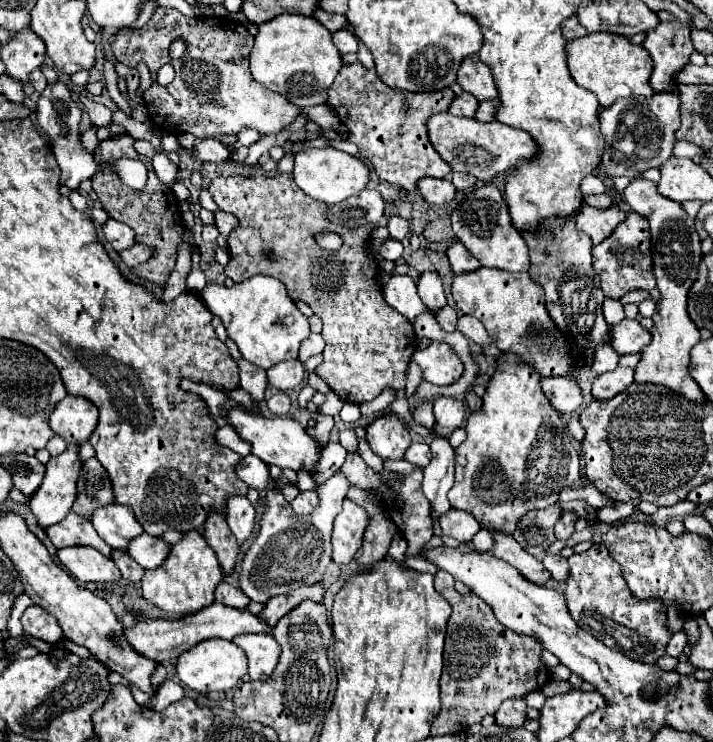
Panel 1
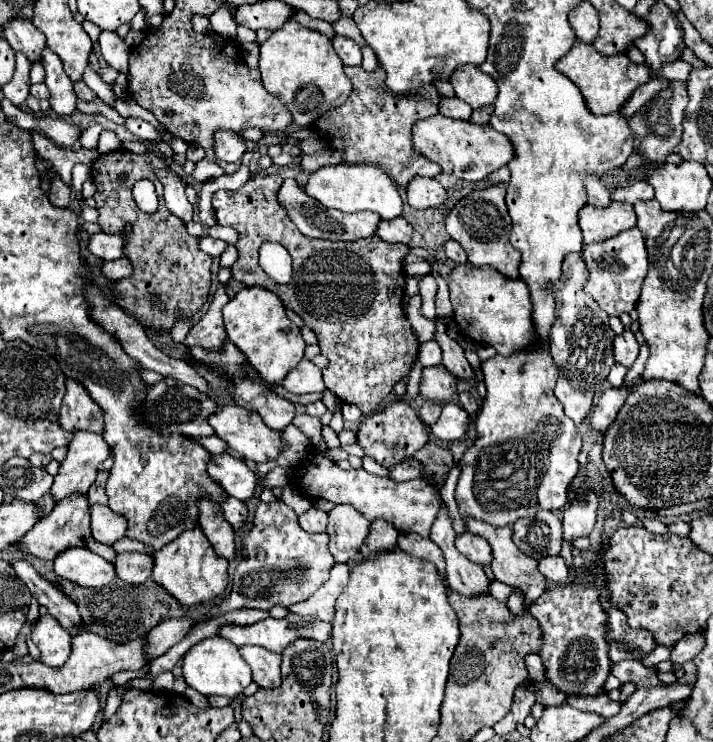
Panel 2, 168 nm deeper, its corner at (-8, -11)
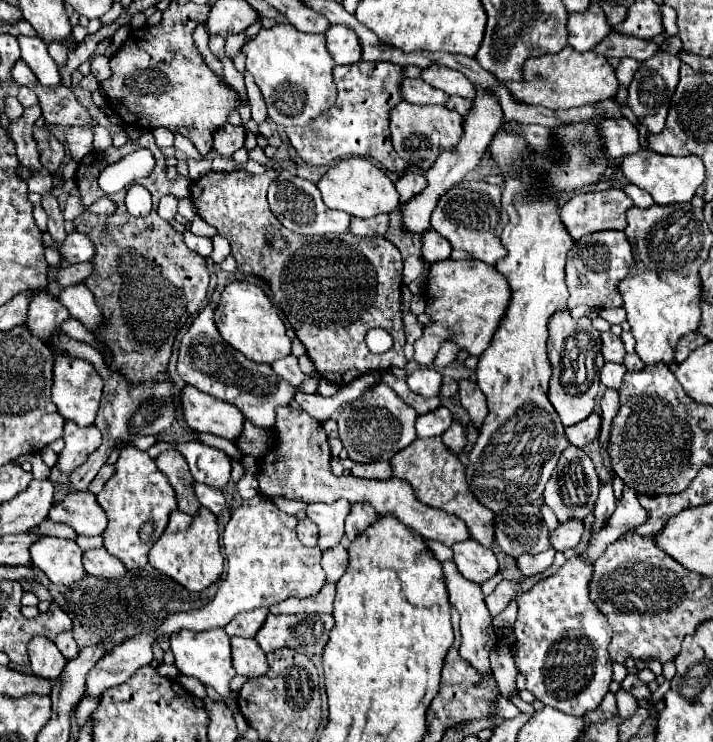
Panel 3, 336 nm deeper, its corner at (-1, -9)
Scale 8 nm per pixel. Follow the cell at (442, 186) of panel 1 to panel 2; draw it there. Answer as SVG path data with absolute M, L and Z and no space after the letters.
M414 178L406 192L412 208L438 208L446 202L446 190L434 178Z

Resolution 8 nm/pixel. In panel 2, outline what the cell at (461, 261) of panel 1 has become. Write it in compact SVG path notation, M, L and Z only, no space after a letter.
M448 240L448 242L444 244L444 254L446 254L448 260L452 260L452 262L456 262L456 264L468 264L466 252L464 252L464 248L460 248L460 244L458 244L456 240Z

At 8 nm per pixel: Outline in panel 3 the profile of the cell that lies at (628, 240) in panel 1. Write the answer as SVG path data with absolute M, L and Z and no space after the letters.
M605 230L589 234L575 242L573 250L567 256L567 268L565 268L565 280L569 288L569 308L575 308L579 304L607 310L607 308L621 308L623 300L619 294L619 282L631 272L635 266L631 244L623 230Z

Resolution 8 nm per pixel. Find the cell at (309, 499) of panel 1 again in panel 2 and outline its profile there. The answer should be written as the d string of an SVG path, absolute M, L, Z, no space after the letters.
M310 508L306 514L300 516L300 526L306 532L314 532L314 534L324 532L326 524L328 524L328 512L322 512L318 508Z

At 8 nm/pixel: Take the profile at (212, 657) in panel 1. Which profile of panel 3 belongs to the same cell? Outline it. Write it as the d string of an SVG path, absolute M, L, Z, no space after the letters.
M183 630L181 634L173 634L171 652L175 656L175 666L179 668L181 674L197 678L205 686L215 688L221 696L227 696L231 692L229 682L235 676L235 668L233 668L233 662L231 662L229 636L223 630L209 630L209 632Z

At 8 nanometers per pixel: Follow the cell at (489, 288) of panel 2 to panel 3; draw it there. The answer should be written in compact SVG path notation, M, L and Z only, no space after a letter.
M441 260L431 264L425 298L427 314L433 318L433 324L425 326L423 336L413 346L415 362L421 366L431 366L445 340L455 342L473 356L479 356L485 348L489 348L509 306L511 288L503 274L481 260Z

